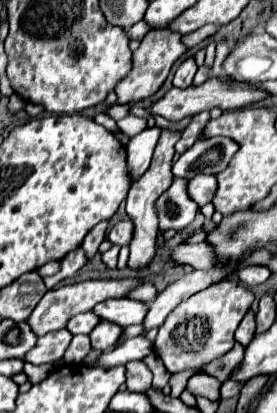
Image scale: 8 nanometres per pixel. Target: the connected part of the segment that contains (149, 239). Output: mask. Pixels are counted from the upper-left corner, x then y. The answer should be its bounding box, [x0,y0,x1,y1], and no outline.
[127,128,181,268]

